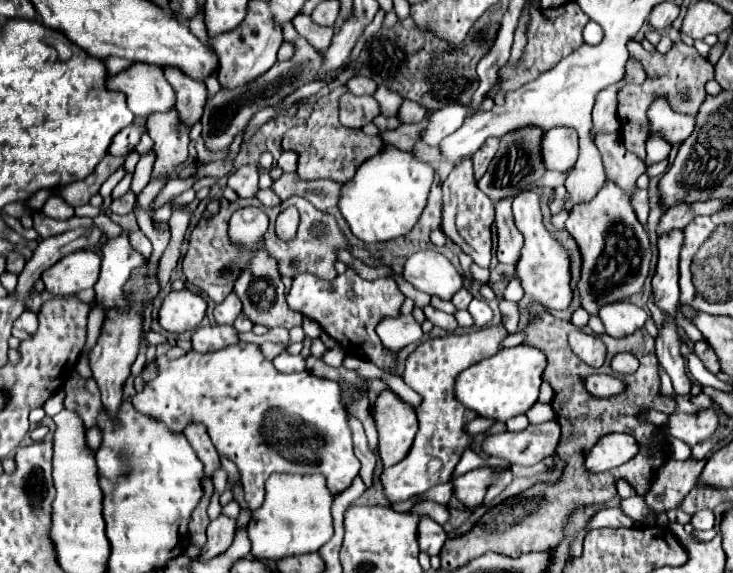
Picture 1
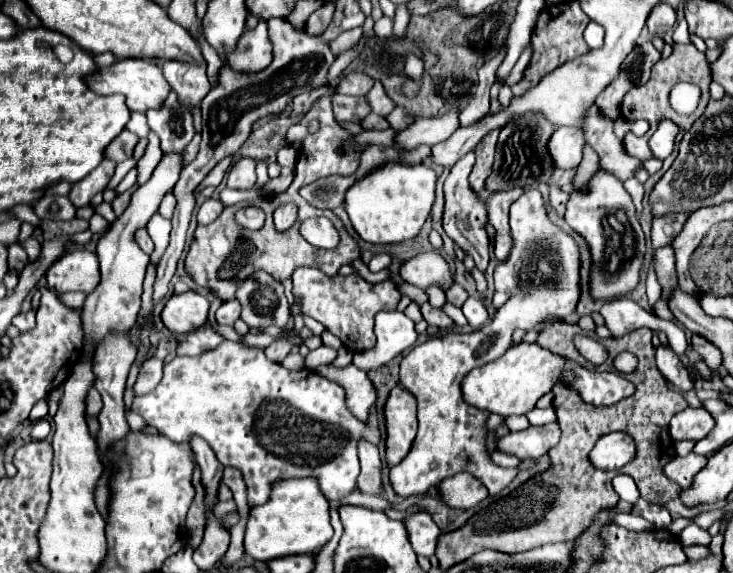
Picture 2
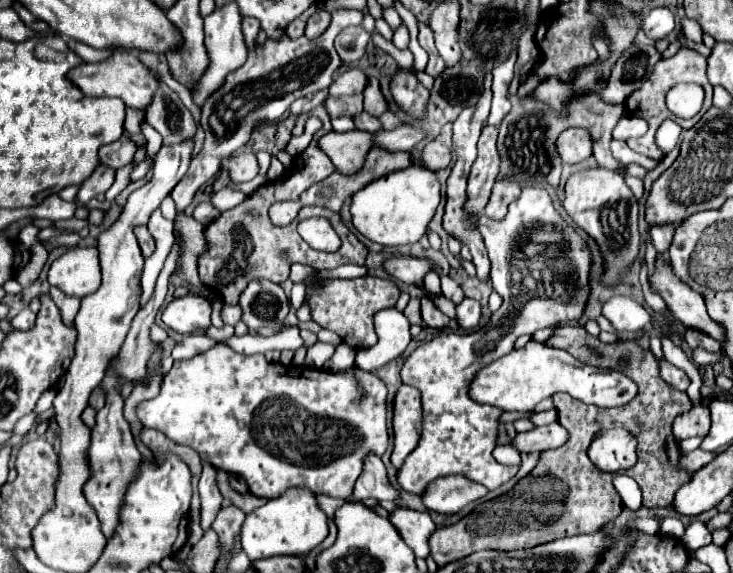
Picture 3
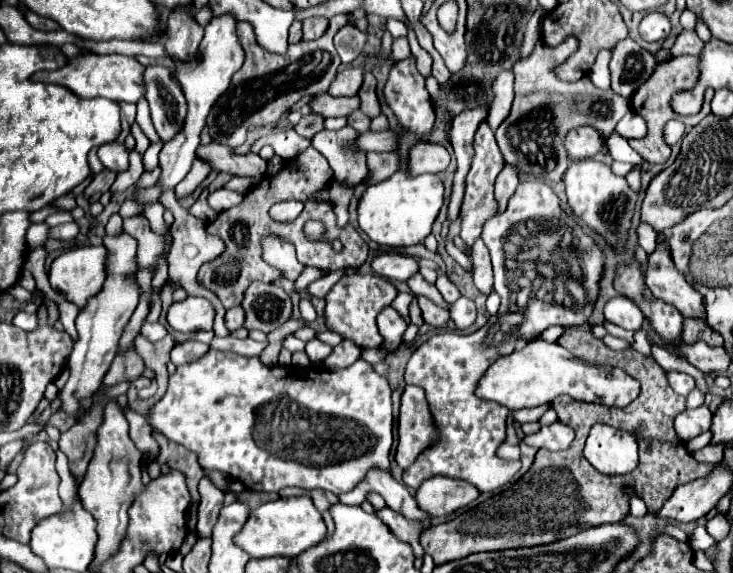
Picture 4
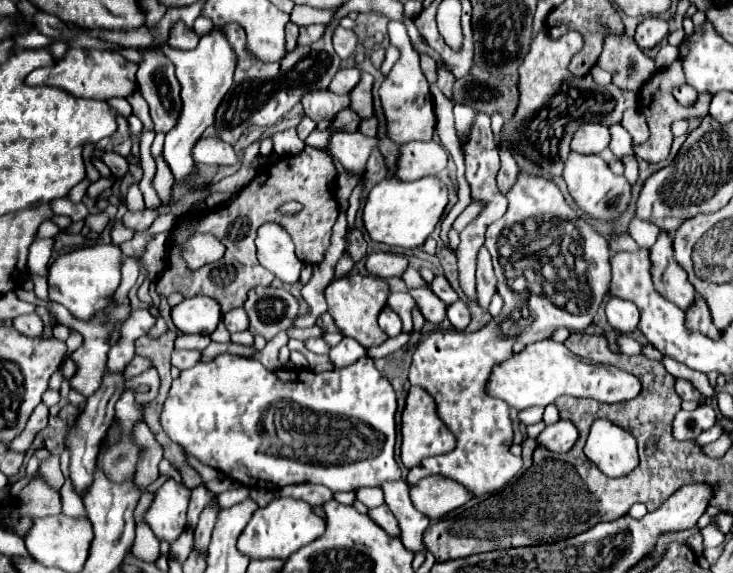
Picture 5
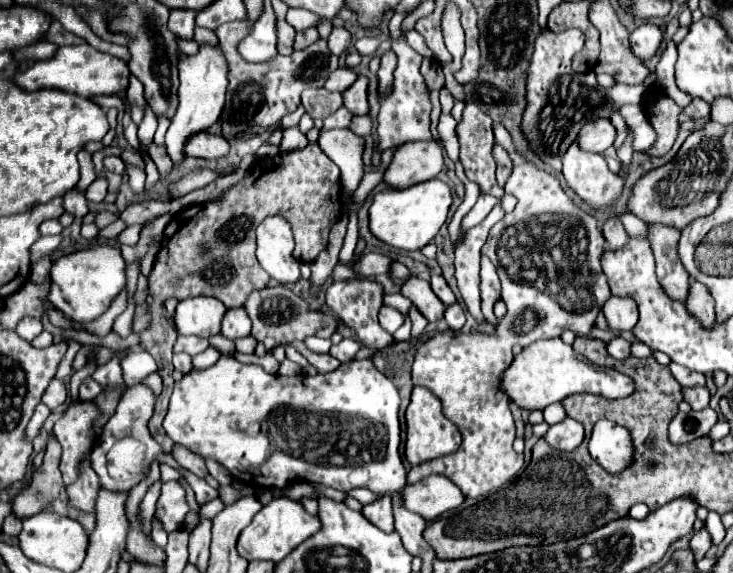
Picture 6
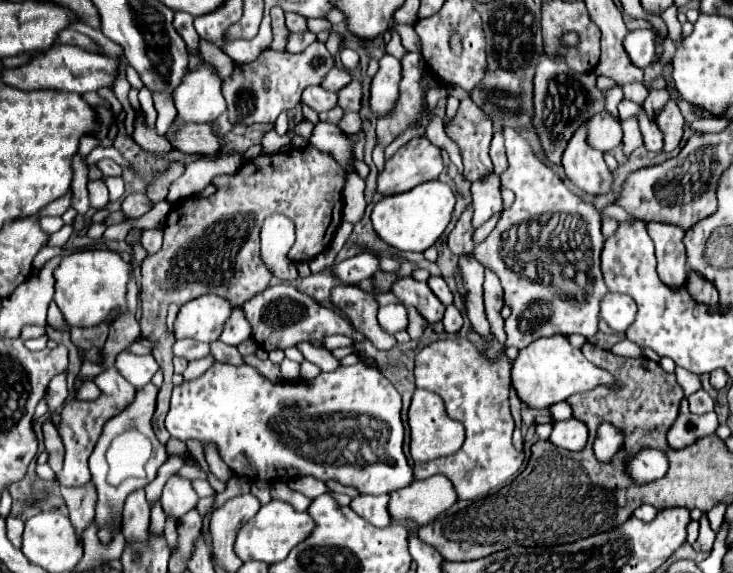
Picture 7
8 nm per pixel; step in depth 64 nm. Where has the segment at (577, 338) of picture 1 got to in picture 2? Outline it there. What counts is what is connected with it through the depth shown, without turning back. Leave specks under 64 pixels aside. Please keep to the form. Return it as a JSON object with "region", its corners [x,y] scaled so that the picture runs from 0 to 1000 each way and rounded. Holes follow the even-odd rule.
{"region":[[[794,583],[783,586],[783,604],[786,604],[786,611],[789,611],[801,630],[808,632],[810,639],[819,639],[819,635],[827,628],[827,611],[824,611],[824,604],[821,604],[819,597],[802,590],[802,586],[794,586]]]}

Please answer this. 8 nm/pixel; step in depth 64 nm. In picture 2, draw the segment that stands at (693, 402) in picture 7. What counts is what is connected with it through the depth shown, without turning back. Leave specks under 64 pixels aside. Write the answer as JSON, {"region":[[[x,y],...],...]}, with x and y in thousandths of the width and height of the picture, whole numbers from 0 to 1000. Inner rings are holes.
{"region":[[[900,600],[895,607],[895,632],[898,632],[898,642],[903,649],[906,660],[911,660],[922,681],[928,684],[939,684],[947,677],[947,667],[939,653],[939,646],[933,642],[933,635],[928,632],[925,618],[920,618],[920,611],[914,607],[914,600]]]}

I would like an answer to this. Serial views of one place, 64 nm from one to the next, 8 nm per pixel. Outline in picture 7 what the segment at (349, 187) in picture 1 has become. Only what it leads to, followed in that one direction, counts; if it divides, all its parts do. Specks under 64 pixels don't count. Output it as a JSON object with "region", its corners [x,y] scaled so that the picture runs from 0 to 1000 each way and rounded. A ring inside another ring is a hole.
{"region":[[[600,314],[578,318],[557,335],[538,339],[538,342],[521,342],[510,366],[508,366],[508,391],[513,408],[532,429],[543,436],[559,436],[559,440],[578,440],[587,433],[600,408],[606,405],[608,391],[617,380],[622,346],[611,321]]]}

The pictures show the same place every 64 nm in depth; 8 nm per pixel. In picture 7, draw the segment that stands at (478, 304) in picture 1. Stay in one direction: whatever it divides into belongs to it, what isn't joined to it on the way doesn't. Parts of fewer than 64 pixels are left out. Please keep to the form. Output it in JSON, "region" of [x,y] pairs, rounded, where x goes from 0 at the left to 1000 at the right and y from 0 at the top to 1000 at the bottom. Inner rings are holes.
{"region":[[[617,531],[617,534],[611,534],[608,538],[608,545],[606,545],[606,576],[611,579],[611,583],[622,583],[628,572],[630,572],[630,545]]]}

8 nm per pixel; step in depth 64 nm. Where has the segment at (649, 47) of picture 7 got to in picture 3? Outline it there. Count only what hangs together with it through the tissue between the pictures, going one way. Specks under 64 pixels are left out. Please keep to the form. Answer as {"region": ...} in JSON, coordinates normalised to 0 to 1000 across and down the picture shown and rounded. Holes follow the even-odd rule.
{"region":[[[909,10],[889,14],[881,24],[876,45],[879,45],[879,56],[881,56],[884,66],[889,66],[889,70],[909,66],[920,52],[920,21]]]}

